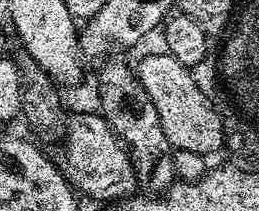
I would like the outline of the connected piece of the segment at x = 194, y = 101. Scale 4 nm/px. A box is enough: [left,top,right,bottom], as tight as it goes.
[136,53,226,155]

